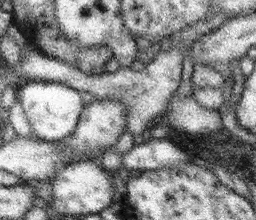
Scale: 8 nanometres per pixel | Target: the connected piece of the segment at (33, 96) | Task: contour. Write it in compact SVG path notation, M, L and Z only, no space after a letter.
M34 80L21 86L17 94L32 131L42 140L61 141L75 130L83 110L81 91L62 82Z

